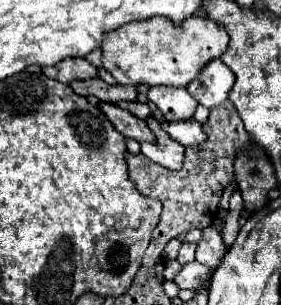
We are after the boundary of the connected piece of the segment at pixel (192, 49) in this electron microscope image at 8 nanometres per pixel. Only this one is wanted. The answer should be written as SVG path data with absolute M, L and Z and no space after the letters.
M154 16L110 30L100 48L104 68L122 86L188 86L210 60L222 56L228 42L225 29L208 18L190 16L178 26L168 18Z

